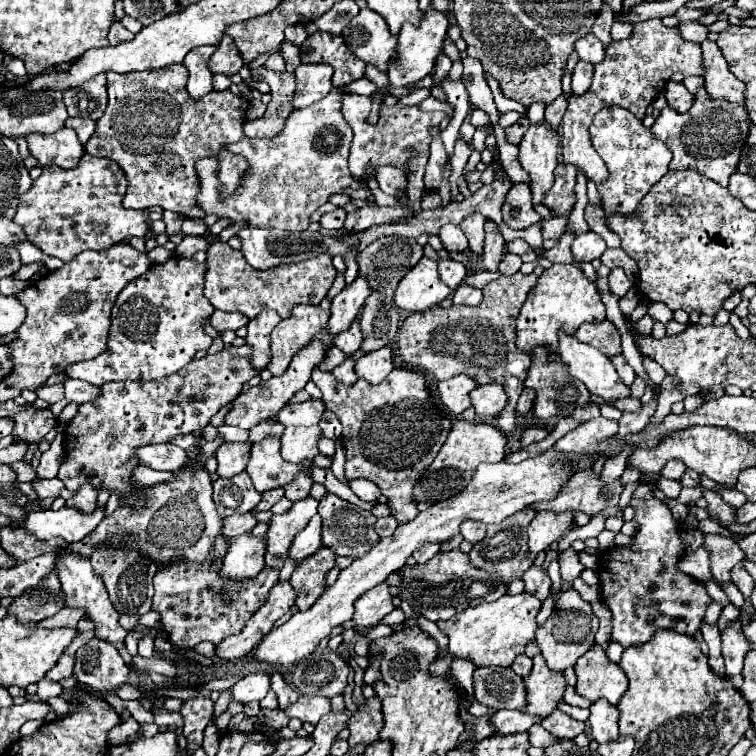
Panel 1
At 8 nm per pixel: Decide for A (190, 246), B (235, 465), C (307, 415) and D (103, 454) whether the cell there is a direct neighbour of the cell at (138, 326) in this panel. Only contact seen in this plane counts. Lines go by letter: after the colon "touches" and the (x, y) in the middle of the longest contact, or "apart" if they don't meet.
A: touches (181, 256)
B: apart
C: apart
D: touches (147, 380)

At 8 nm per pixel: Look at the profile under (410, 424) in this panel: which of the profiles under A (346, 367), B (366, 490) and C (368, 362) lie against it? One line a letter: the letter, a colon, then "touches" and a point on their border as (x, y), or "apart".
A: touches (342, 381)
B: touches (370, 480)
C: touches (380, 381)

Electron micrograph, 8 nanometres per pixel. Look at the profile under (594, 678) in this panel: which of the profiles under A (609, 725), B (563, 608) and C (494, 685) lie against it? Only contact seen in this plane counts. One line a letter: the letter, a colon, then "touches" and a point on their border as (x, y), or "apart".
A: touches (606, 701)
B: touches (585, 654)
C: apart

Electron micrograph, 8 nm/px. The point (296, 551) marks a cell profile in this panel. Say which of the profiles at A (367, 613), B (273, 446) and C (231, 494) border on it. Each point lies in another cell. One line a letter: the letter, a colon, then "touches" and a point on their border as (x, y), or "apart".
A: apart
B: apart
C: apart

